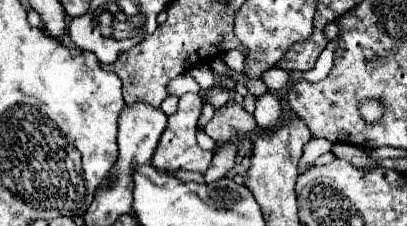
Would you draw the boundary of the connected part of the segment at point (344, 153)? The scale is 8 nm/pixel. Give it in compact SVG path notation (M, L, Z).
M336 142L332 146L332 152L338 158L348 160L356 168L366 168L368 170L368 168L374 168L376 166L376 160L370 158L362 146L352 146L352 144L346 144L346 142Z

